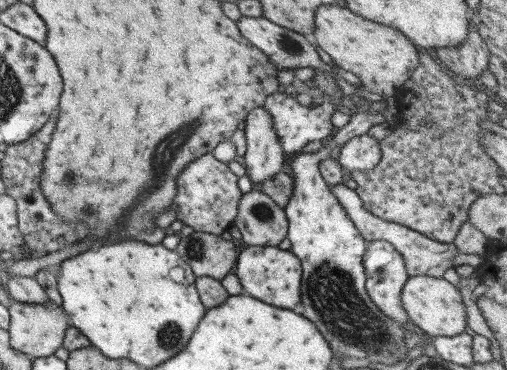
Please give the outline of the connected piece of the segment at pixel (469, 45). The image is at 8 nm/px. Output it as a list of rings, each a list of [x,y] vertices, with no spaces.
[[[468,20],[468,35],[459,47],[439,47],[435,57],[444,69],[462,79],[475,79],[488,69],[489,50]]]

